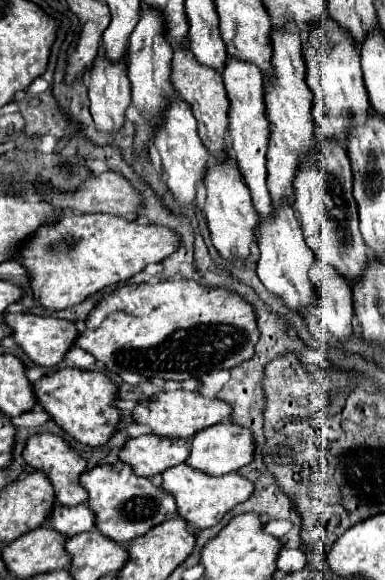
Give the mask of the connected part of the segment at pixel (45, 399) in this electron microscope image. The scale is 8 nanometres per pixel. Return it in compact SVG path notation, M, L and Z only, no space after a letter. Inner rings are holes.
M60 369L36 381L34 391L38 403L46 409L46 413L52 415L54 423L58 423L66 433L70 433L76 441L84 445L102 447L118 429L120 411L114 405L114 401L118 399L118 385L100 371Z

